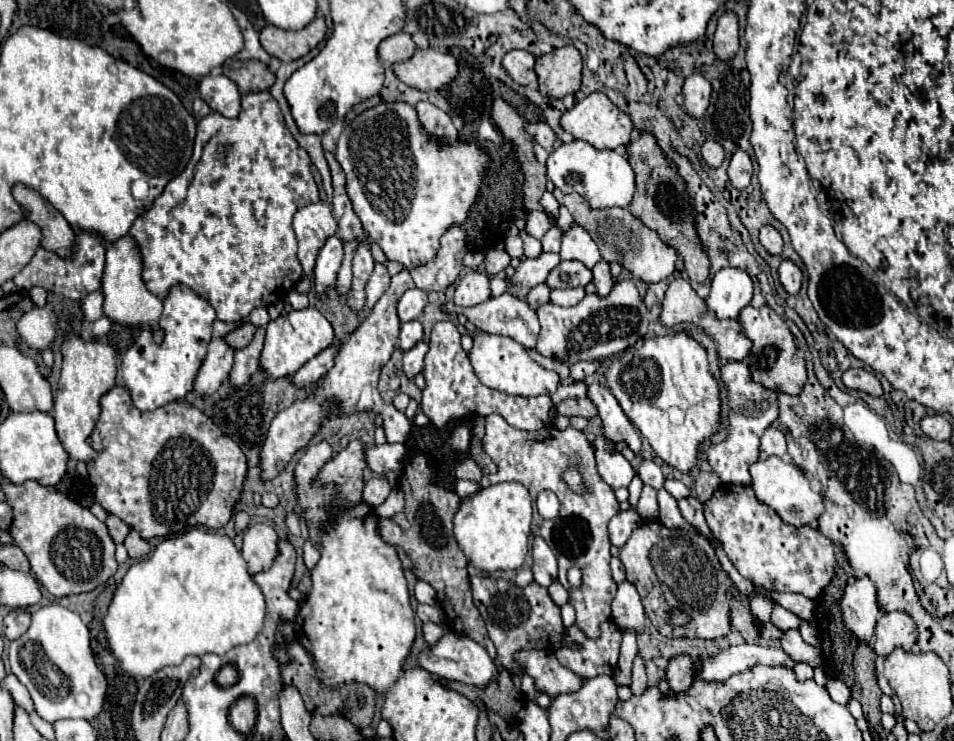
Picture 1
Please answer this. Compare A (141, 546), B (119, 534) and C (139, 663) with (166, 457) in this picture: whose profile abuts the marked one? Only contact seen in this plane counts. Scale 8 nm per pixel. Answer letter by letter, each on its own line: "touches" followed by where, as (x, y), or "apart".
A: touches (139, 533)
B: touches (120, 519)
C: touches (189, 529)

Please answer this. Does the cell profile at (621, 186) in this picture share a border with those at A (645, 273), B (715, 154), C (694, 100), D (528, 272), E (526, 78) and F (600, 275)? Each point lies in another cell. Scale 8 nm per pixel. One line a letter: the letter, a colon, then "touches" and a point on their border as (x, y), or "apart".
A: touches (586, 202)
B: apart
C: apart
D: apart
E: apart
F: apart

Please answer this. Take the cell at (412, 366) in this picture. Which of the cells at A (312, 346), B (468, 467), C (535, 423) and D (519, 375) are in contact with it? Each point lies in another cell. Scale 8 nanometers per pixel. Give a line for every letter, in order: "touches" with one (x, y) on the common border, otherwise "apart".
A: apart
B: apart
C: touches (424, 357)
D: apart

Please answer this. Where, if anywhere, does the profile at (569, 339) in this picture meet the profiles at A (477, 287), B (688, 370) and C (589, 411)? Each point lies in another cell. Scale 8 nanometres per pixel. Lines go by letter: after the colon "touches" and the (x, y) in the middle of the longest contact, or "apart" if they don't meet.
A: apart
B: touches (622, 352)
C: apart

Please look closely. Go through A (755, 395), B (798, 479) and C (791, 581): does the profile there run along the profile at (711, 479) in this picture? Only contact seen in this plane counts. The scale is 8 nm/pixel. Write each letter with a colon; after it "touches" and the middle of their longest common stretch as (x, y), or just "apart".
A: touches (713, 470)
B: apart
C: touches (713, 493)

